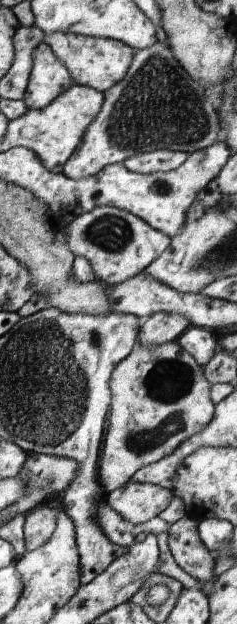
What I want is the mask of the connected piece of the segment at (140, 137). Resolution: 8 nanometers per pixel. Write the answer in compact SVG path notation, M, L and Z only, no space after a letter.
M159 40L154 45L134 52L125 76L108 88L104 94L101 110L85 129L77 150L62 167L62 173L70 179L89 178L105 166L122 163L130 156L159 149L183 151L187 154L210 147L217 142L220 118L216 104L207 100L205 89L187 74L175 60L169 44Z

